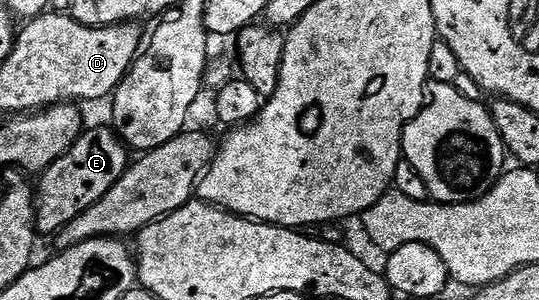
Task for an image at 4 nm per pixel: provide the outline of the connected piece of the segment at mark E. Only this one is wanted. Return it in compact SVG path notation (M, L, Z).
M110 126L84 130L75 144L38 176L35 193L35 226L38 234L54 236L89 209L127 172L129 148Z

